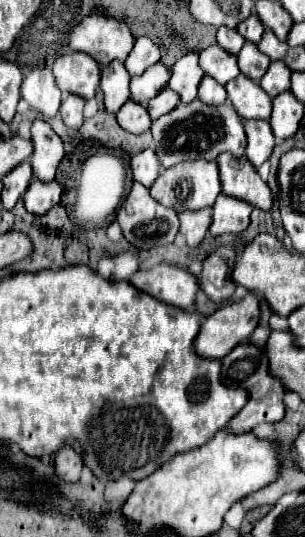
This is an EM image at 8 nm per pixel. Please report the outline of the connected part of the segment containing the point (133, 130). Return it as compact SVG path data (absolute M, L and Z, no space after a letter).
M128 100L128 102L118 110L116 120L118 120L118 124L120 124L126 132L130 132L130 134L142 134L142 132L150 130L150 124L152 124L152 120L150 120L150 116L146 114L144 106L140 106L140 104L132 102L132 100Z

